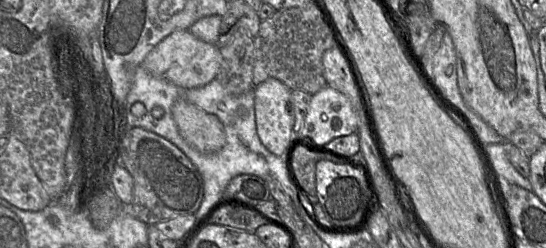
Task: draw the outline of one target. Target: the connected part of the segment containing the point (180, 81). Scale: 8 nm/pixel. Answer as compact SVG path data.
M178 30L157 44L141 65L155 77L178 87L190 89L202 87L214 80L219 72L220 64L221 55L216 45L197 38L190 30Z

